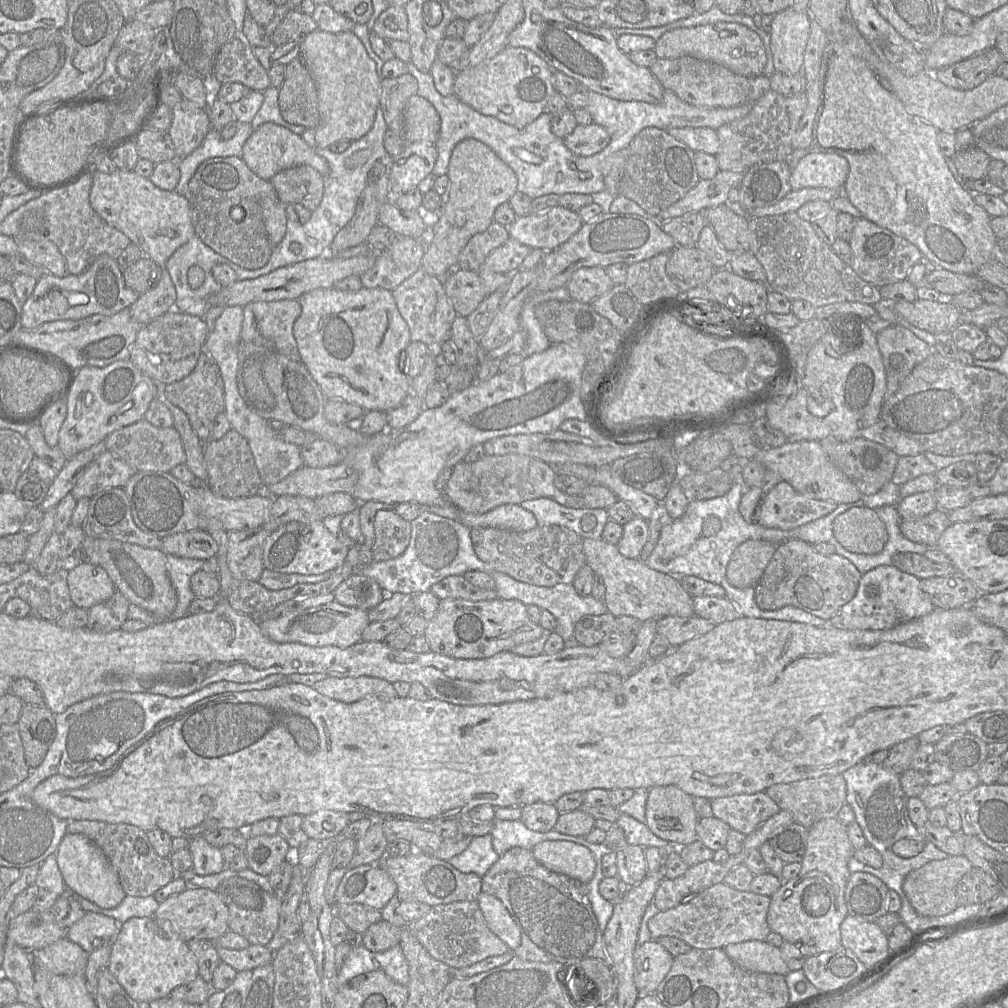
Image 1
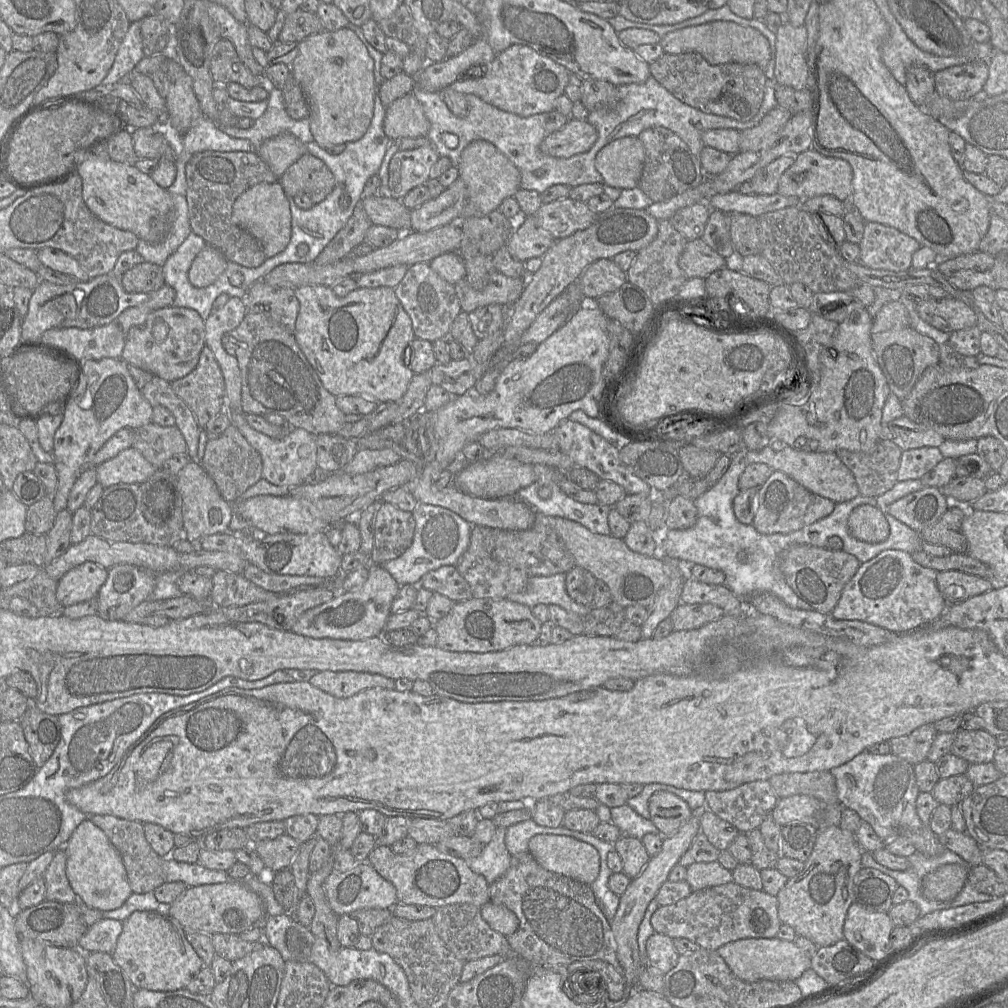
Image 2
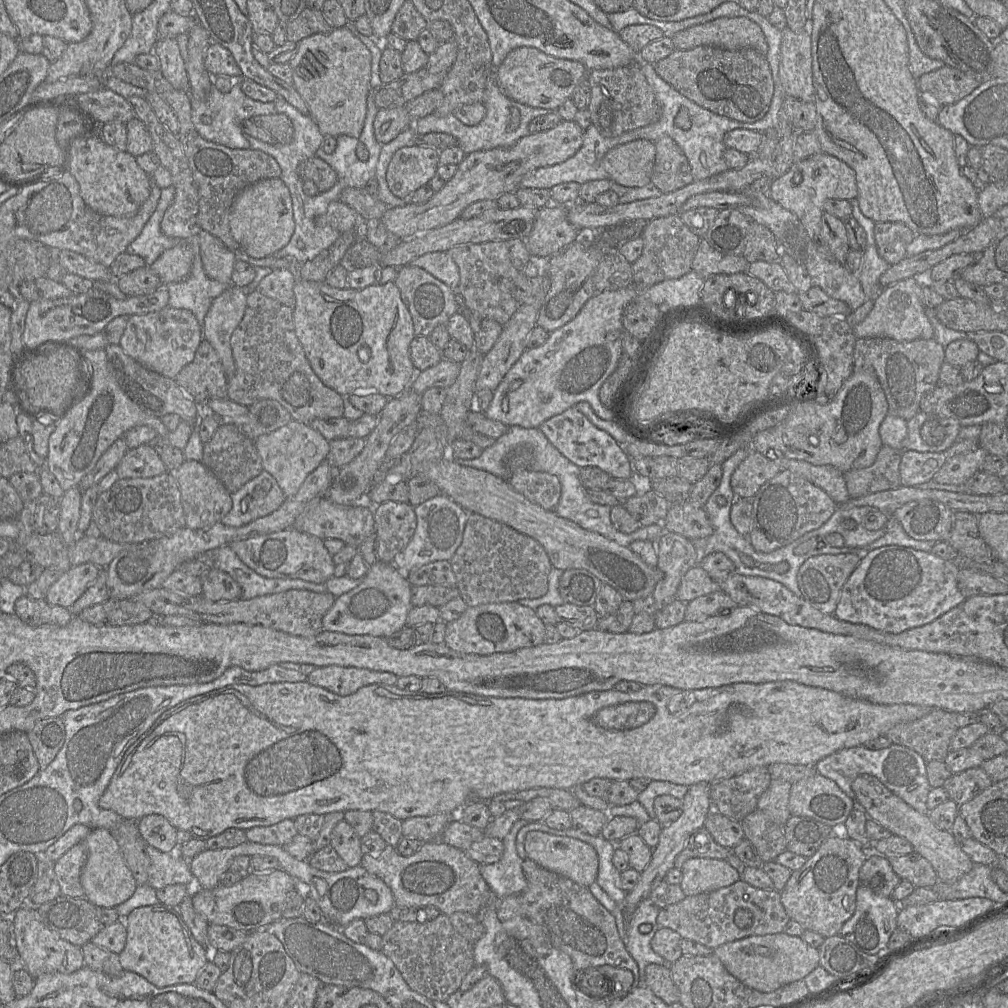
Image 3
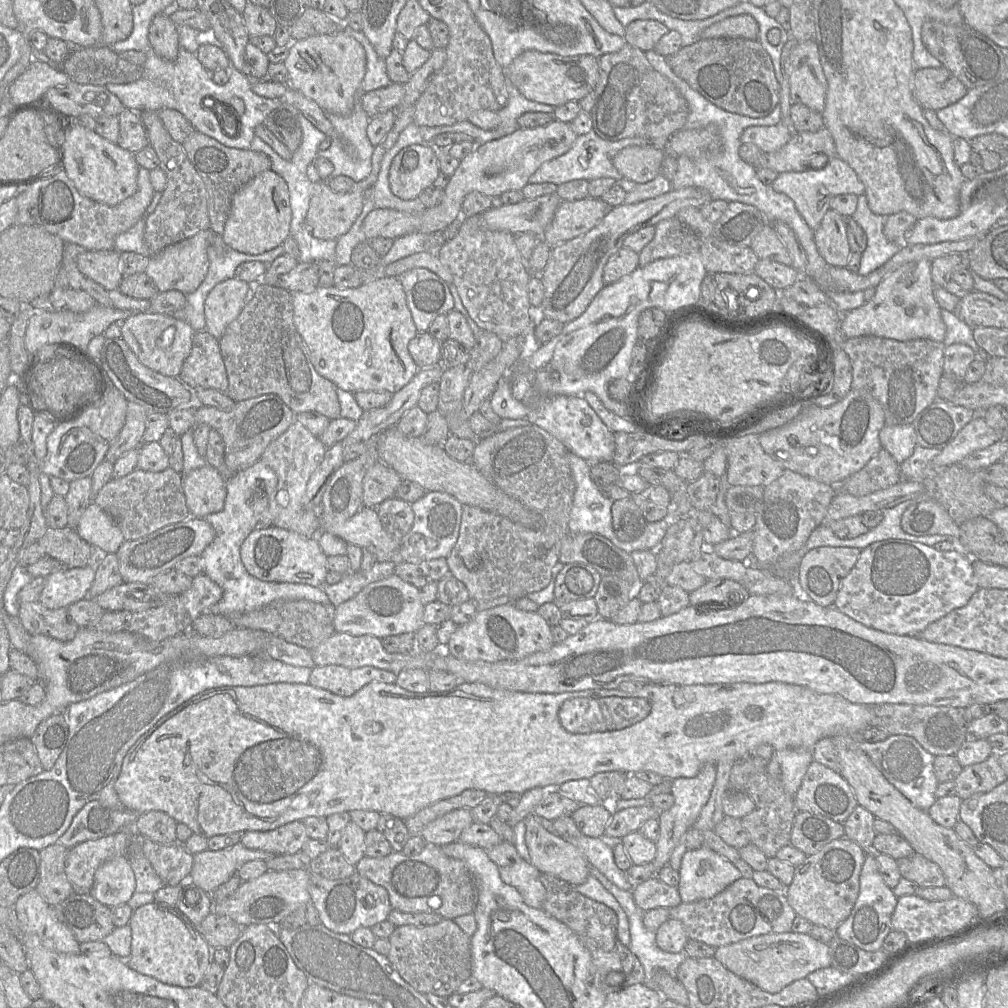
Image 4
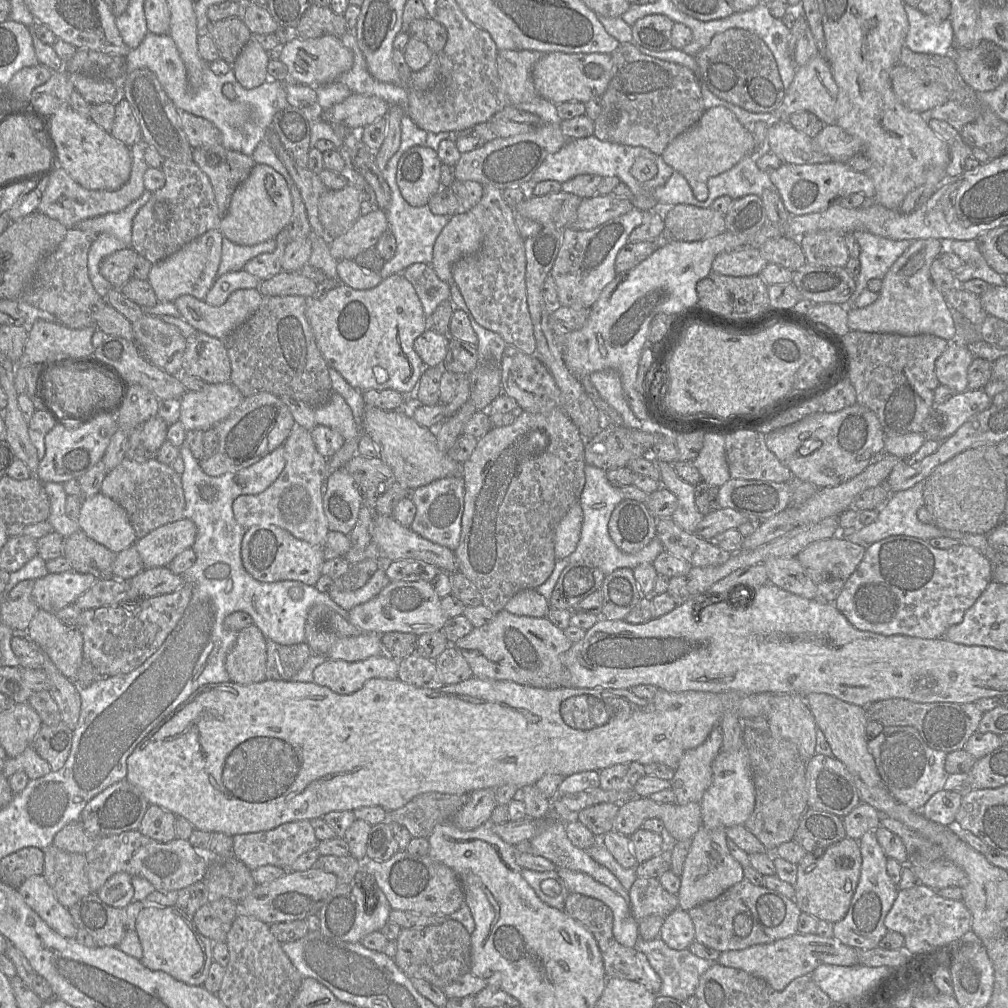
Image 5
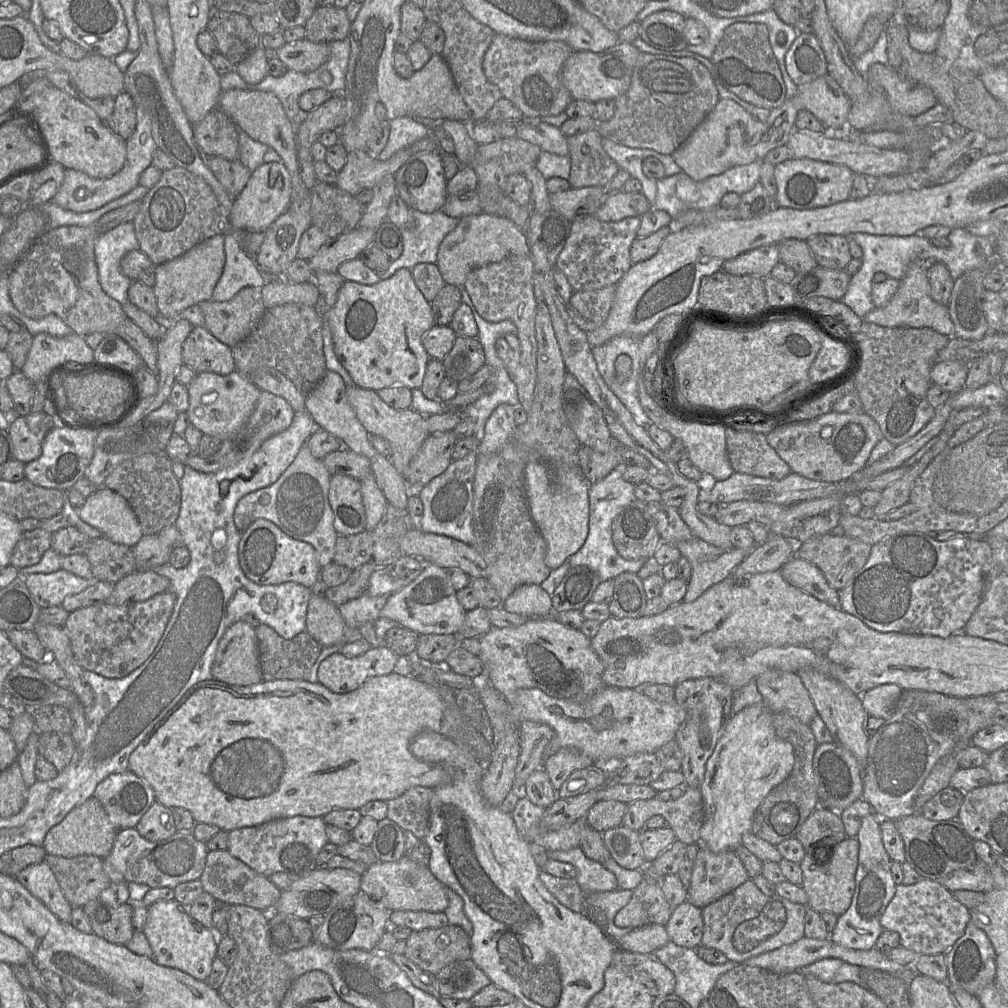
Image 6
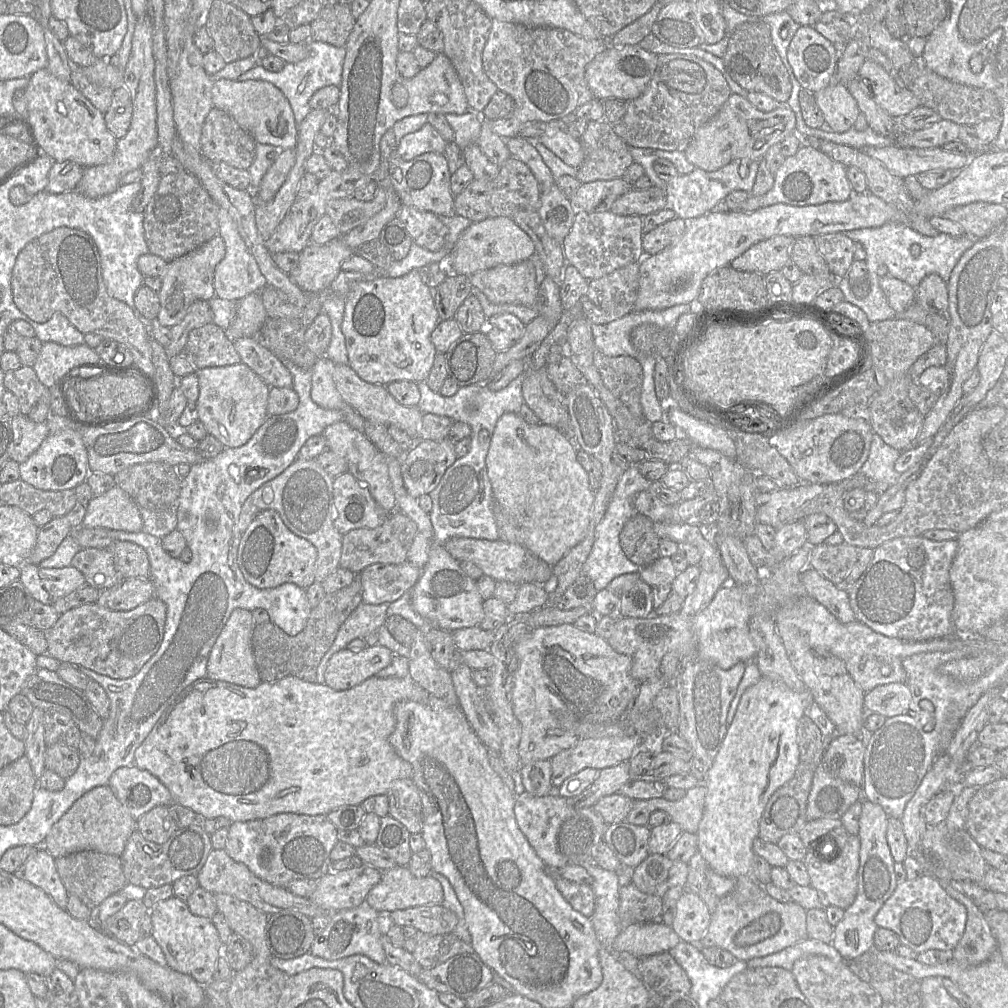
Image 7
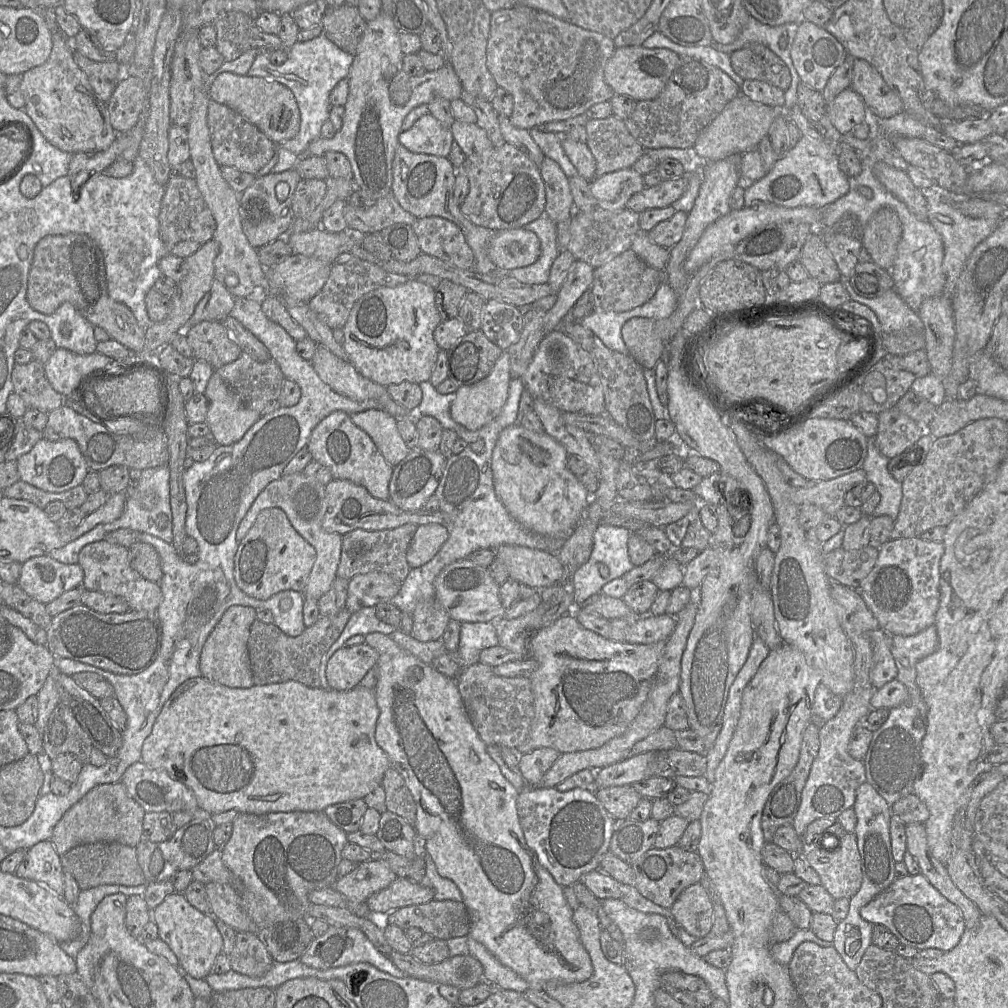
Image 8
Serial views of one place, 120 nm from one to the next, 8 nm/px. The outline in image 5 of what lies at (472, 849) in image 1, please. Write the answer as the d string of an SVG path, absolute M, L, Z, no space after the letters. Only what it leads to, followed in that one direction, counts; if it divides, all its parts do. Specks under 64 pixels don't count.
M522 869L521 874L541 901L551 907L564 911L569 890L557 871L538 872Z

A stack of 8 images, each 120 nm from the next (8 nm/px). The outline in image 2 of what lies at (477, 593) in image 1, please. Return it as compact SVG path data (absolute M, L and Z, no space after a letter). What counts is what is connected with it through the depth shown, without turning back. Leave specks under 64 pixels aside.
M445 565L426 573L419 586L434 593L446 596L453 602L471 600L472 591L455 566Z

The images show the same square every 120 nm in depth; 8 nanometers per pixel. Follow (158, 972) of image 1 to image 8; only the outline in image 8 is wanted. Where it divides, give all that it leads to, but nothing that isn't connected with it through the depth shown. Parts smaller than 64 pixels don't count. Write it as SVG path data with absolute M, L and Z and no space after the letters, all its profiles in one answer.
M173 892L152 911L152 920L158 928L158 938L173 951L183 973L196 979L205 979L213 970L217 956L222 952L223 939L215 918L193 907L183 893Z

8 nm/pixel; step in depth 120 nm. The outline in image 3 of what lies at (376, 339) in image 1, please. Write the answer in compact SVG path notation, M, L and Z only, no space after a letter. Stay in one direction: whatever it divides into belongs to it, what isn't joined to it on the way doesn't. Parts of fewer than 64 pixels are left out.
M292 256L283 258L288 263L286 270L294 276L295 334L322 383L347 397L359 388L367 394L378 392L389 399L410 389L415 374L420 372L409 353L416 335L411 314L395 282L363 289L337 289L324 282L302 280L302 263Z

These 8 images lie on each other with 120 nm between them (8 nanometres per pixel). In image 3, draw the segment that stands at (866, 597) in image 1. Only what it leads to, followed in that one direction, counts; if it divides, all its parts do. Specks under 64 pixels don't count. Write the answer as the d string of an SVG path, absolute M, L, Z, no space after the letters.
M888 545L867 552L845 582L835 612L839 620L863 624L886 633L900 633L934 621L966 598L958 588L959 565L932 552Z

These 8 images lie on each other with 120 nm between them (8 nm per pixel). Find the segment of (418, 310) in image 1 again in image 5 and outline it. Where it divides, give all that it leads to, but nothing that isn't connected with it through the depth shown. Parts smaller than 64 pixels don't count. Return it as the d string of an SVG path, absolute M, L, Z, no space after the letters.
M430 264L410 265L402 274L414 287L427 318L440 303L450 300L449 284L439 279Z

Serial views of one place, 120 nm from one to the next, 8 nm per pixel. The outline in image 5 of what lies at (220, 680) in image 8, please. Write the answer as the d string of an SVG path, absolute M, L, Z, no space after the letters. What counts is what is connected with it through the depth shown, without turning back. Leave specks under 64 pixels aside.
M254 624L240 630L227 654L229 681L240 685L259 683L266 675L266 638Z

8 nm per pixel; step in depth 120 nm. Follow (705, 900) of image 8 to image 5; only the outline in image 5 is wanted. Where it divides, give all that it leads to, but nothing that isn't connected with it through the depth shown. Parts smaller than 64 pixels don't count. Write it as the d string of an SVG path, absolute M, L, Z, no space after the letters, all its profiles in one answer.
M680 908L670 913L664 920L659 937L672 949L688 949L695 941L695 928L688 911Z

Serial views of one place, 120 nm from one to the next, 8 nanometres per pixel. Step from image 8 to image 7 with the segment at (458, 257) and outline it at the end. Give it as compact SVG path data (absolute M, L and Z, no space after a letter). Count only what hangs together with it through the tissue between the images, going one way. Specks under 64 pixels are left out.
M401 205L396 218L404 225L414 244L432 252L444 247L448 228L438 215Z

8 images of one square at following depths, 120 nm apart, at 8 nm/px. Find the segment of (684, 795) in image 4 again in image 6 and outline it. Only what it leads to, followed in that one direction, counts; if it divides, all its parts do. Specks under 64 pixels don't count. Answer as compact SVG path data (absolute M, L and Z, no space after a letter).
M713 678L689 679L674 687L675 701L685 710L686 718L676 732L682 753L681 773L685 787L700 788L706 769L706 762L714 752L716 744L731 717L734 689L728 684Z

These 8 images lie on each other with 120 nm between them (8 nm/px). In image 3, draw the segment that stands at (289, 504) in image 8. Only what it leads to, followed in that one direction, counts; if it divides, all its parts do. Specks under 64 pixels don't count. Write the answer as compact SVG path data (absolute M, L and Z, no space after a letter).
M293 419L279 429L254 440L263 470L275 478L286 498L294 496L306 477L326 460L330 449L329 443L330 441L310 425Z

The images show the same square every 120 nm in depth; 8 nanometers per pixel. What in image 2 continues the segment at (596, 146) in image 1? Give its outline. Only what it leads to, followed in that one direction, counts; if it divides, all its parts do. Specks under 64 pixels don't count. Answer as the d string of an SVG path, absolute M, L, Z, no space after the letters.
M569 118L560 130L544 138L540 150L543 154L552 157L570 158L587 152L597 138L597 129L592 124Z

